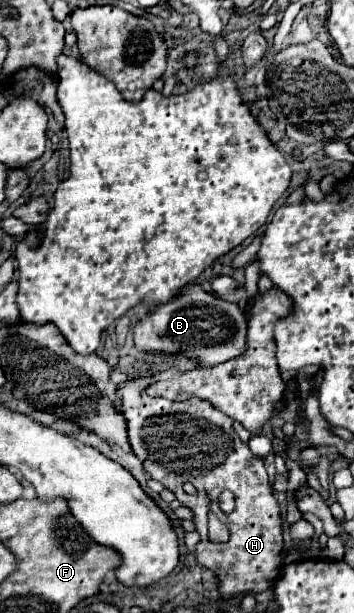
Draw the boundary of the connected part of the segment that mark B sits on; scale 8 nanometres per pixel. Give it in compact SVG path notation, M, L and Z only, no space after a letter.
M191 284L183 292L175 294L175 298L139 318L133 328L135 348L171 354L181 352L183 356L197 360L201 366L213 366L243 356L247 350L245 336L247 320L237 304L207 294L199 284Z

